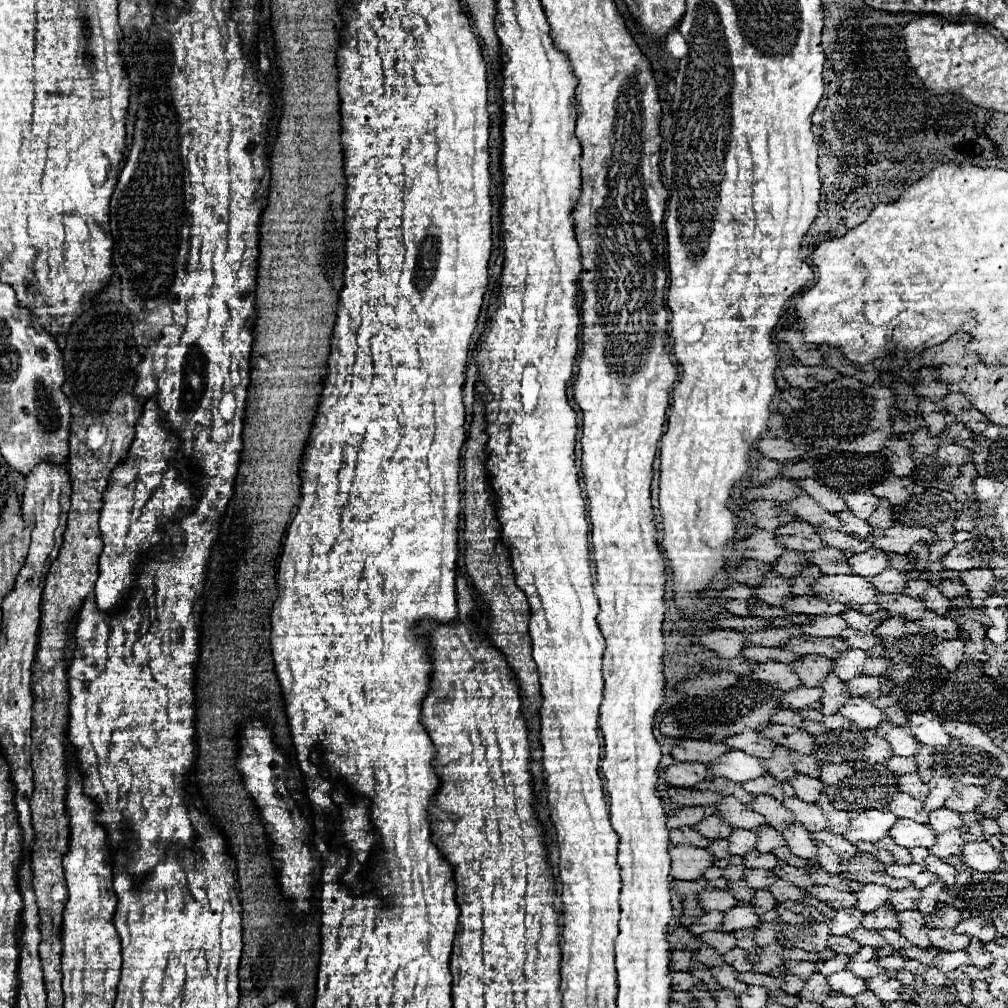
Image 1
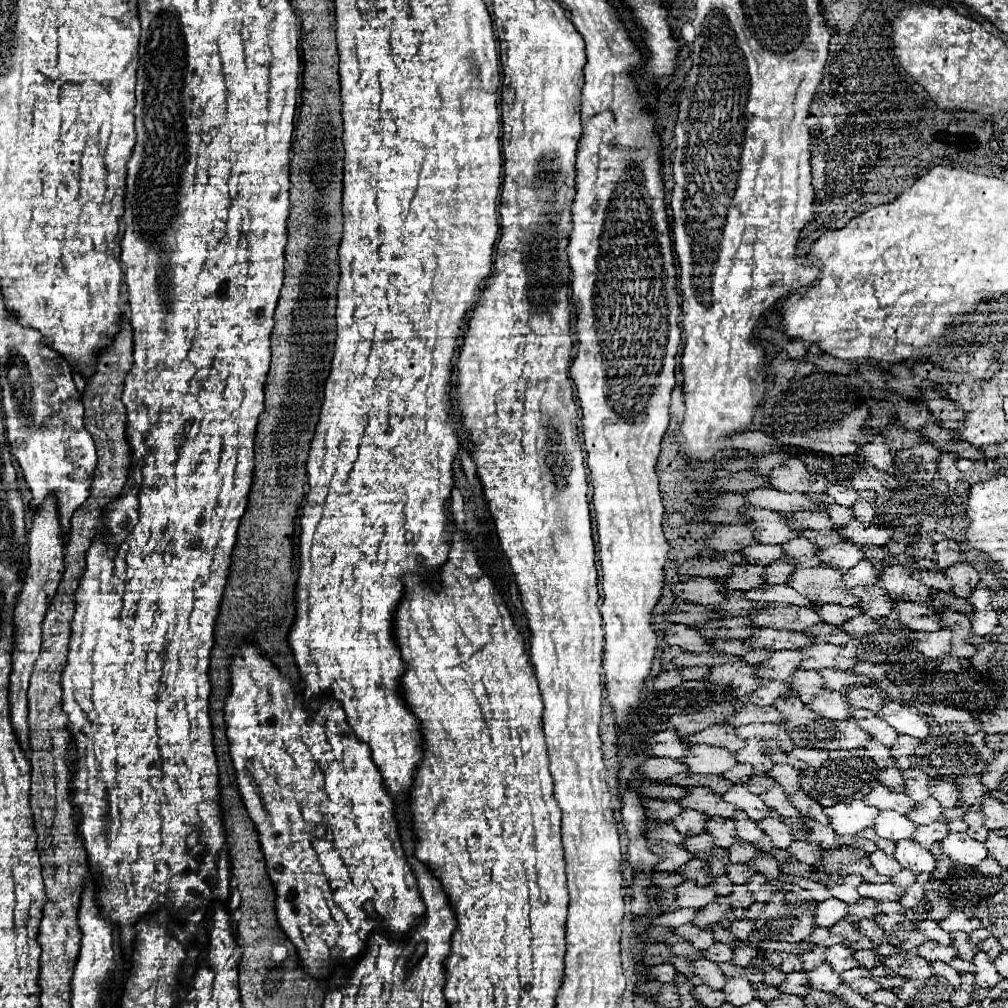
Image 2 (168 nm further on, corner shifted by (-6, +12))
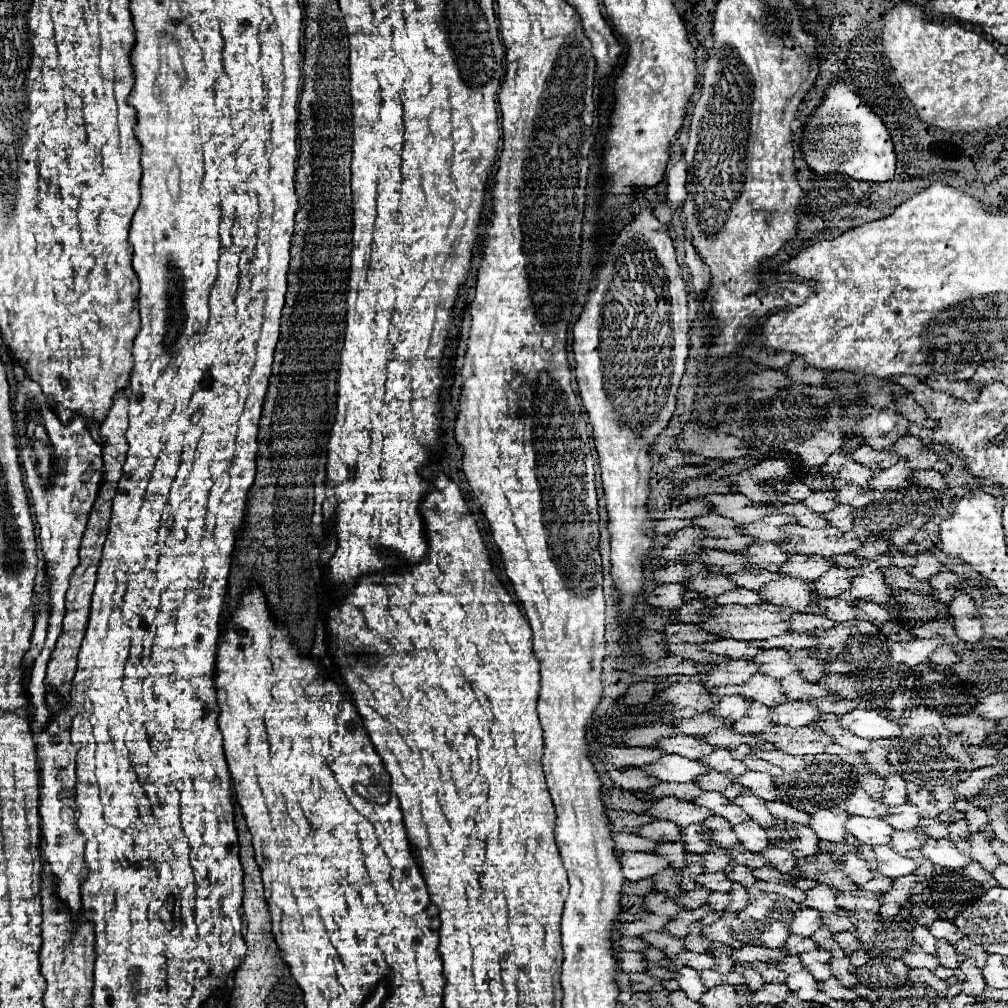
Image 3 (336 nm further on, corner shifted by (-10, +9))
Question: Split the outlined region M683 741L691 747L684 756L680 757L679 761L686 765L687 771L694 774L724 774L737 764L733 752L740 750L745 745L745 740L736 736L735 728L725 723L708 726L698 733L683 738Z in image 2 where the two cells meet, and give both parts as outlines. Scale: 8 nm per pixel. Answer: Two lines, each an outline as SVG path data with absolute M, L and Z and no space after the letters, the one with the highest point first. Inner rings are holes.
M725 723L708 726L698 733L683 738L683 741L691 746L709 744L709 746L725 748L731 753L745 745L745 740L736 736L735 728Z
M709 744L691 746L679 761L689 772L712 775L724 774L737 764L733 753Z

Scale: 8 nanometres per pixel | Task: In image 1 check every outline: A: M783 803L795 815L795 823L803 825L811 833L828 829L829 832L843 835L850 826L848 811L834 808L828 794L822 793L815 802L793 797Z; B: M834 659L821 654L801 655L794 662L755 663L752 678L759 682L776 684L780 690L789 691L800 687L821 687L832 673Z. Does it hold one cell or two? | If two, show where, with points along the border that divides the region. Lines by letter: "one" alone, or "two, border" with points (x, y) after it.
A: two, border (814, 802), (821, 807), (828, 821), (827, 828)
B: two, border (791, 663), (791, 668), (803, 686)

